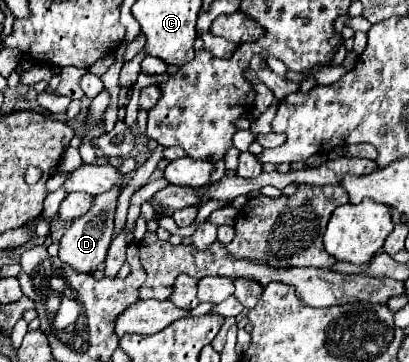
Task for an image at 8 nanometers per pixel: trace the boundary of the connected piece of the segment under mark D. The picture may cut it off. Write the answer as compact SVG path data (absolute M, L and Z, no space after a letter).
M113 186L111 190L93 196L91 208L87 214L79 216L73 220L69 230L65 230L61 242L59 242L59 258L61 262L73 266L79 272L95 272L97 264L101 264L107 256L109 244L113 240L113 230L115 230L115 210L117 210L117 198L119 198L121 186Z

